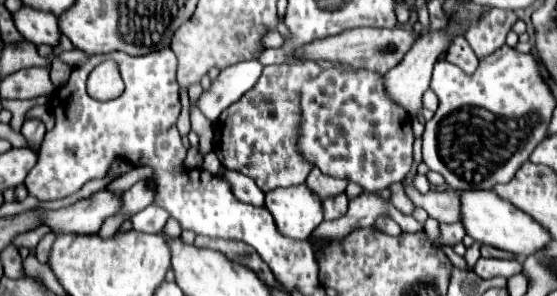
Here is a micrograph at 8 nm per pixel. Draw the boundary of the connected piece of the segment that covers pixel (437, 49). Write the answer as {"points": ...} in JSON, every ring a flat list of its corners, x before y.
{"points":[[450,23,446,31,430,31,430,35,424,33,418,41,414,41,414,47,410,47,410,51,404,55,404,59,384,75,382,83,386,87,386,93,390,95,390,99,394,99,394,103,402,105,402,109,410,117,414,117,414,111,422,109,422,95,430,87,432,67,434,67,438,55,444,49,448,49,448,45,450,45,450,41,452,41,454,35,462,35,460,25,456,25,456,23]]}

